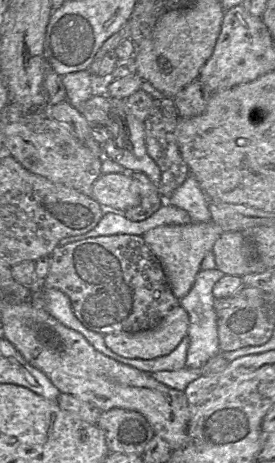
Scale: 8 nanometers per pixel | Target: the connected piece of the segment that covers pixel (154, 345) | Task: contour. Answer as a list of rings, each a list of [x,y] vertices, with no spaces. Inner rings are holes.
[[[178,305],[155,328],[107,334],[104,343],[111,351],[125,358],[155,359],[170,354],[187,335],[188,327],[189,315]]]

